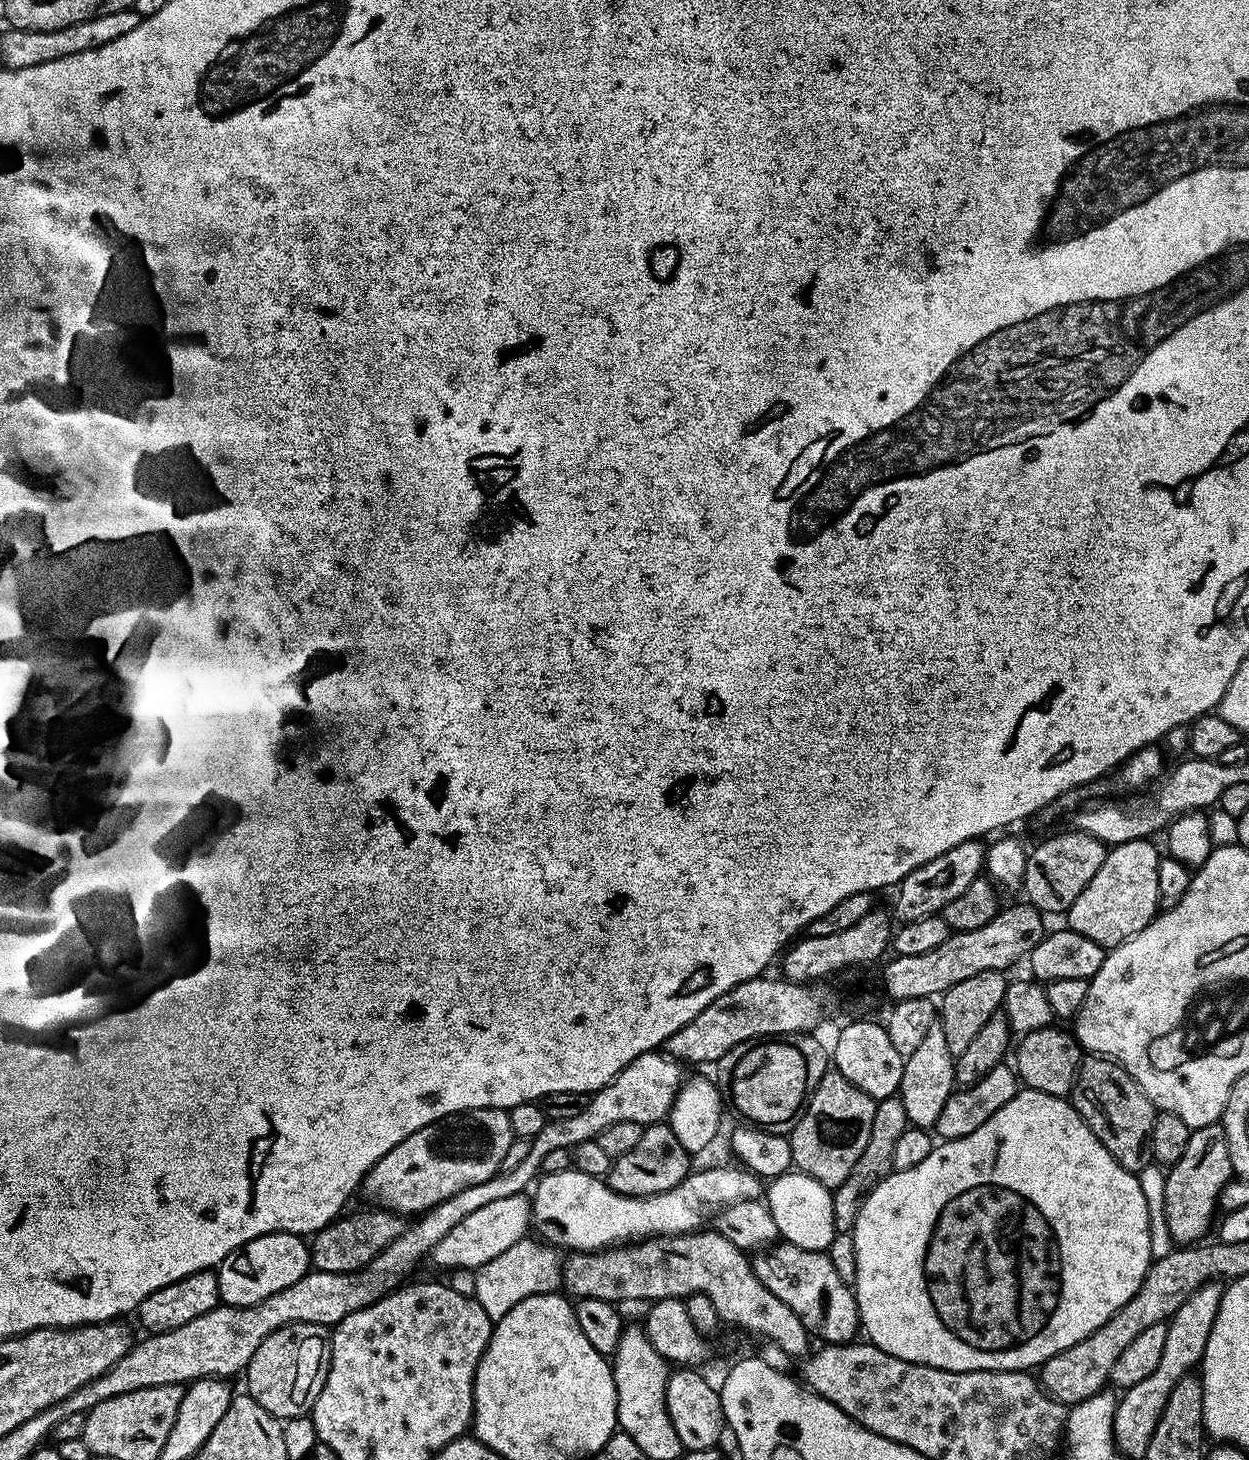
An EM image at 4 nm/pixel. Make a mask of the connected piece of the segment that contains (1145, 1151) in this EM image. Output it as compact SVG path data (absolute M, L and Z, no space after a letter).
M1088 1054L1080 1061L1076 1085L1070 1093L1071 1103L1090 1126L1090 1130L1110 1150L1110 1154L1128 1172L1139 1173L1150 1164L1148 1139L1154 1126L1157 1107L1138 1086L1132 1075L1115 1060Z

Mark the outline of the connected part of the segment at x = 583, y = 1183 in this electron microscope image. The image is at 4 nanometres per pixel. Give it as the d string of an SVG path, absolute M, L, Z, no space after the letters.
M743 1166L735 1167L693 1171L679 1188L661 1196L622 1196L599 1176L575 1170L549 1172L539 1177L530 1196L531 1227L534 1232L536 1228L535 1235L541 1241L560 1250L568 1248L579 1252L599 1252L633 1240L647 1239L650 1235L686 1232L693 1227L692 1207L700 1208L703 1204L727 1206L734 1201L761 1199L761 1177Z

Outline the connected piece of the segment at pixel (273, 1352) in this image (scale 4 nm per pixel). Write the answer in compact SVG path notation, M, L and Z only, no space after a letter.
M291 1324L266 1338L258 1350L254 1350L254 1358L250 1358L246 1369L248 1376L247 1395L252 1396L270 1415L281 1422L297 1420L300 1416L308 1416L314 1402L318 1402L318 1394L322 1394L322 1386L328 1377L332 1361L332 1334L323 1324Z

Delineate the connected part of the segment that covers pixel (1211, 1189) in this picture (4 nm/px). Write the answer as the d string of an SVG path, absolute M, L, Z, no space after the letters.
M1217 1122L1210 1126L1192 1129L1190 1142L1186 1142L1186 1154L1182 1154L1182 1158L1178 1158L1178 1162L1167 1169L1165 1178L1165 1218L1173 1245L1192 1246L1207 1237L1204 1235L1212 1224L1212 1215L1218 1212L1220 1191L1233 1179L1230 1146L1226 1142L1226 1130L1223 1123Z

